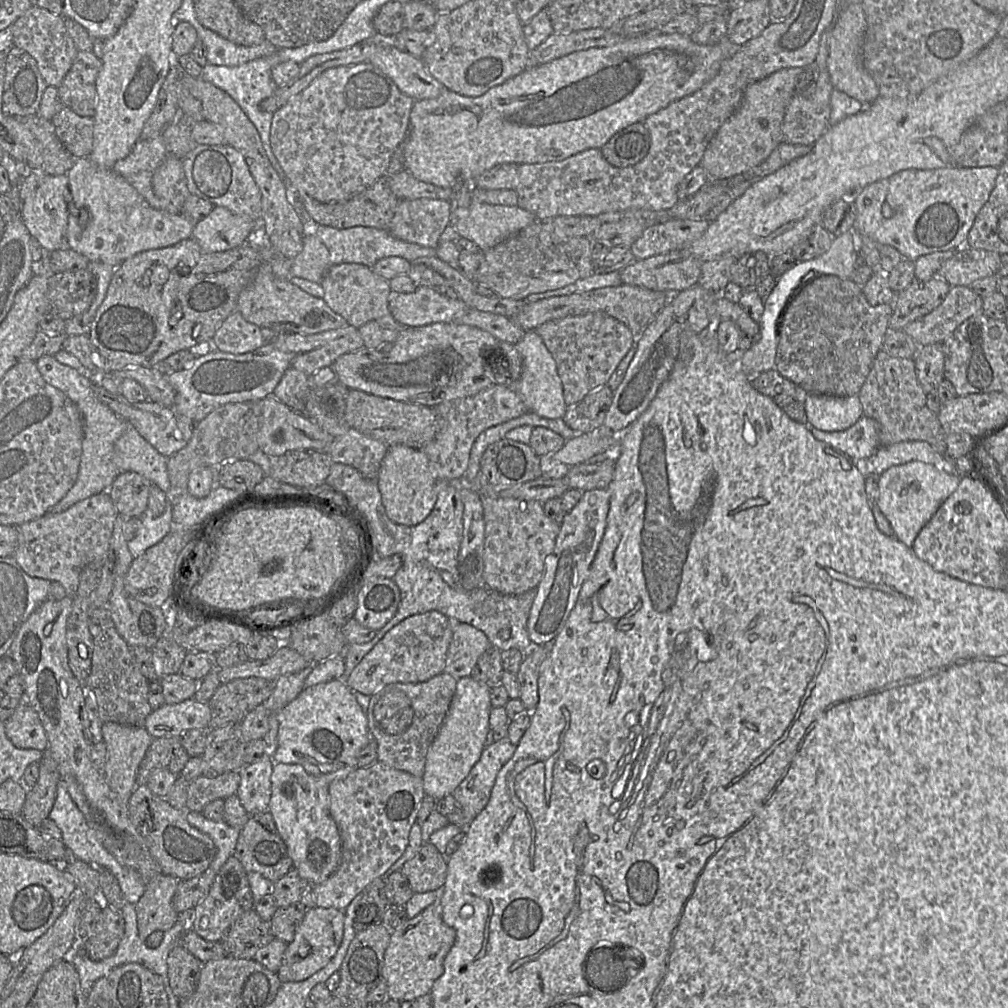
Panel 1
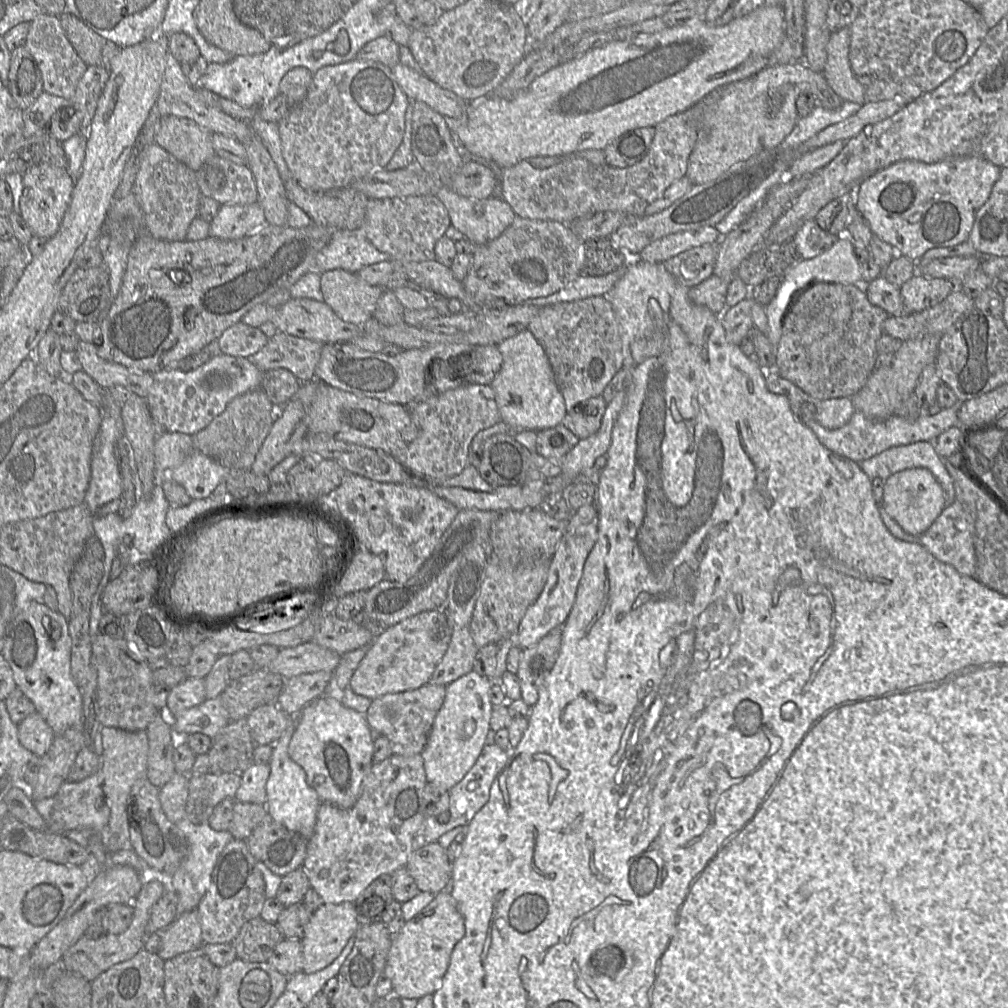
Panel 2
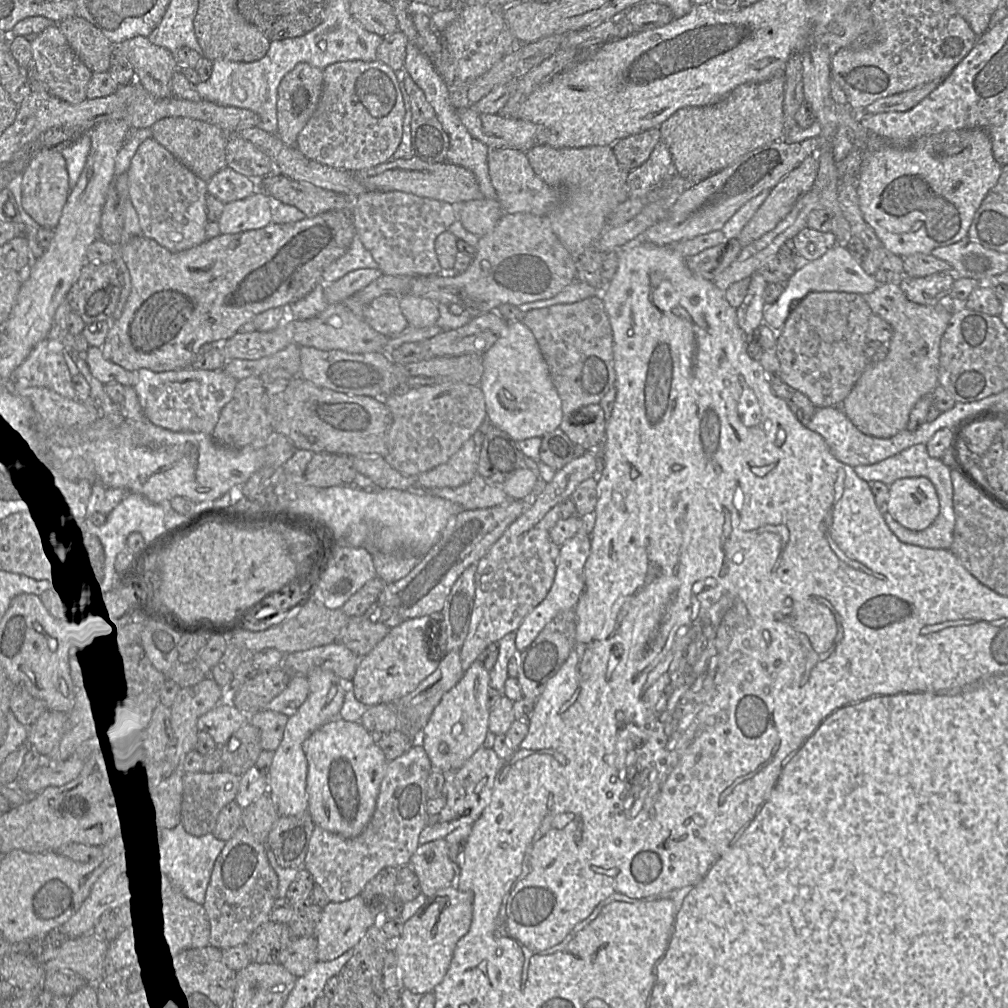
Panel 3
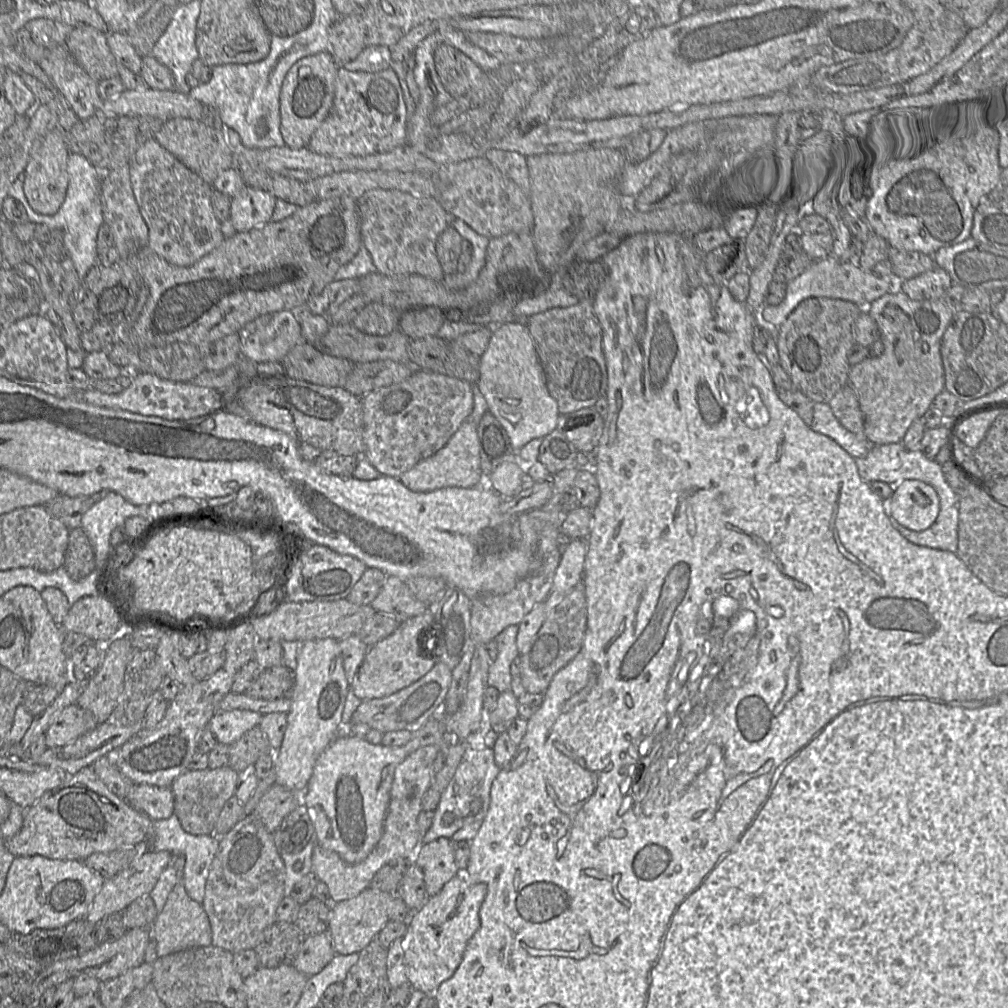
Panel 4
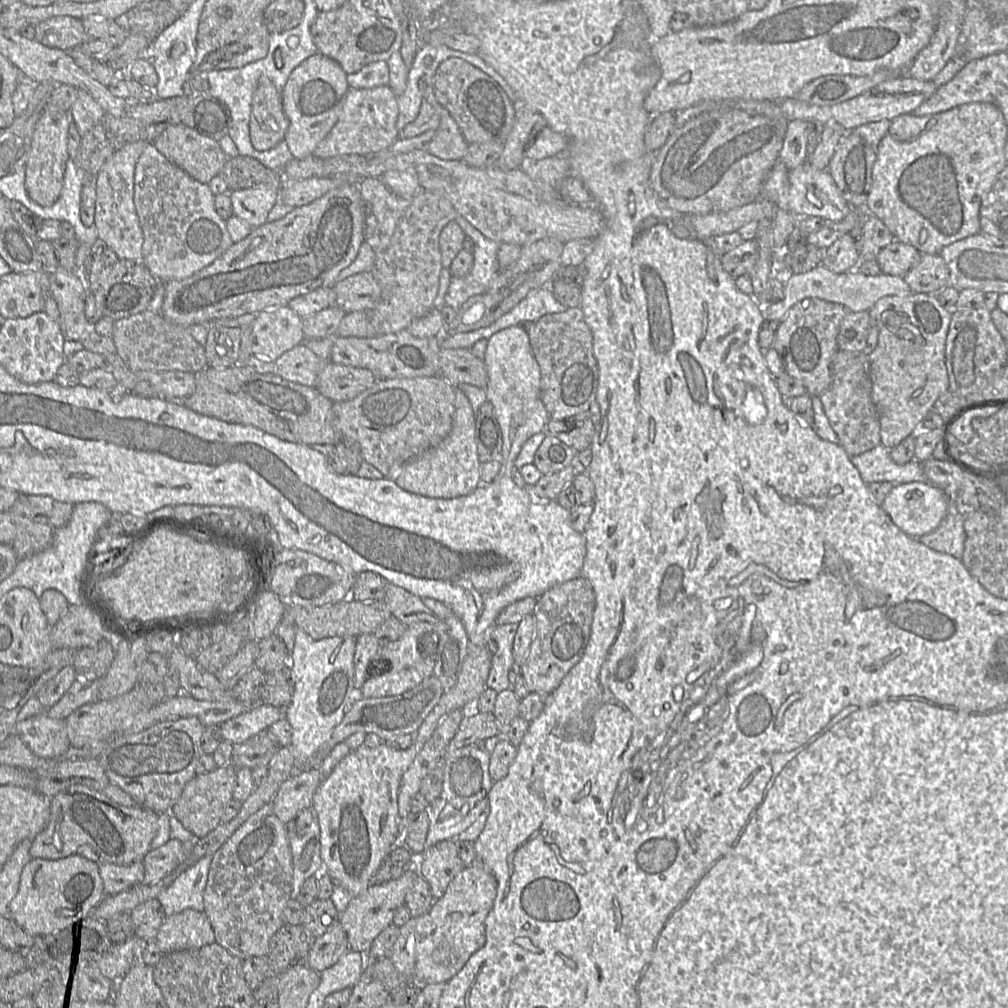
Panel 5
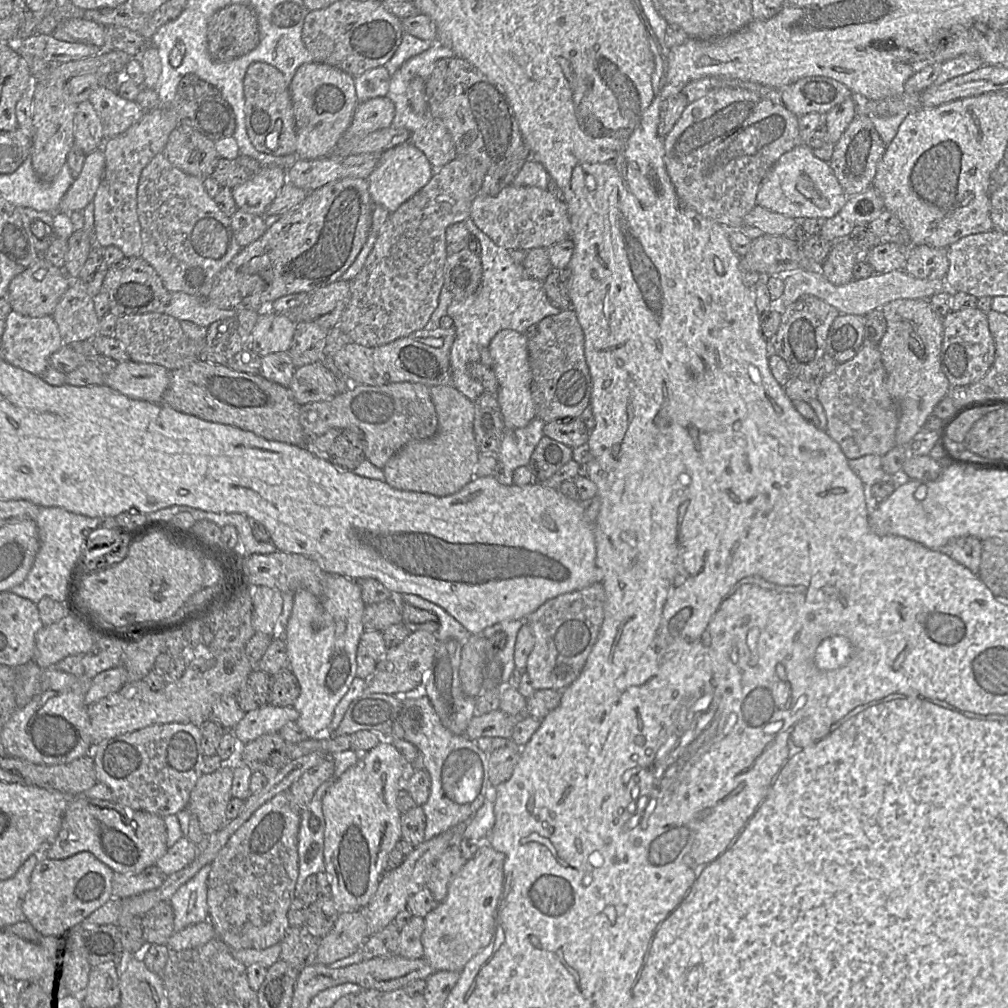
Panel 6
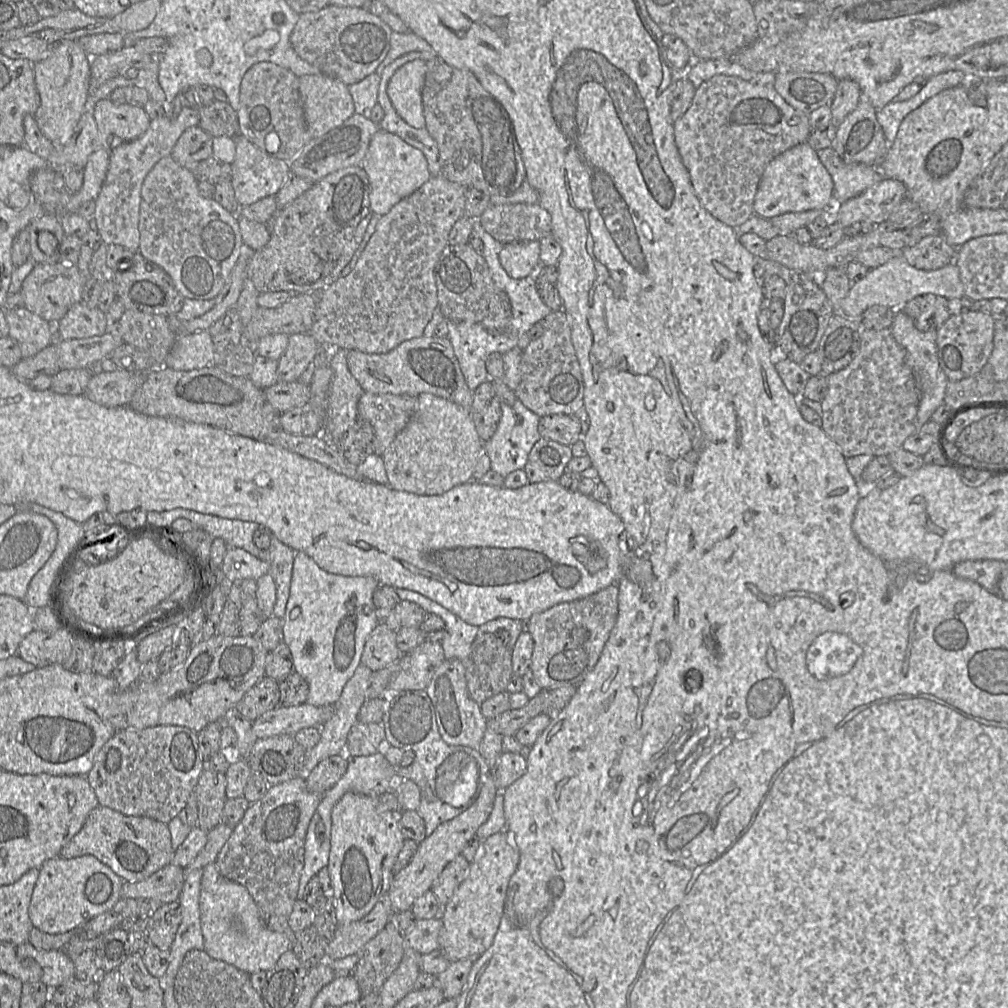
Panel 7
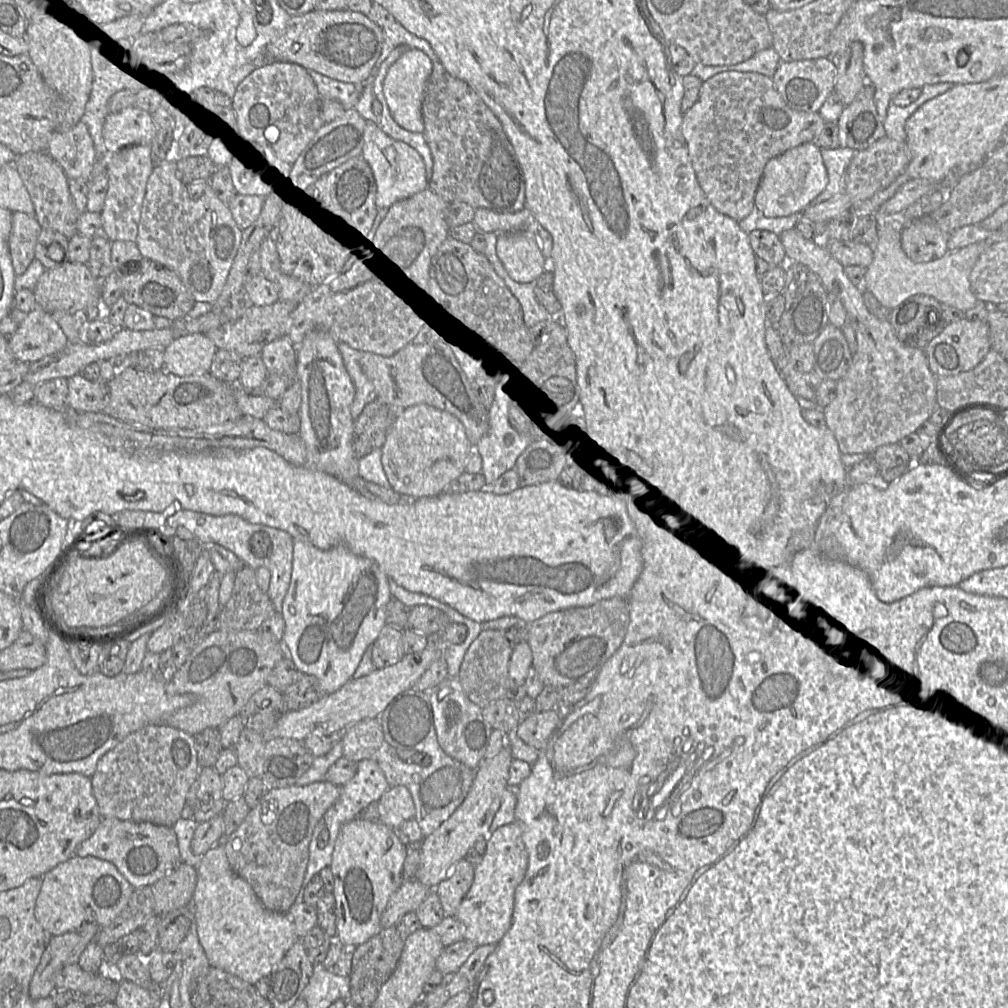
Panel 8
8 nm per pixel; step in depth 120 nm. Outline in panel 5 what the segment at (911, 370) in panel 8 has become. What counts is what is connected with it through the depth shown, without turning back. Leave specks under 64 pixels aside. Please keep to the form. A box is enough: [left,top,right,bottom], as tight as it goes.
[819,354,881,457]

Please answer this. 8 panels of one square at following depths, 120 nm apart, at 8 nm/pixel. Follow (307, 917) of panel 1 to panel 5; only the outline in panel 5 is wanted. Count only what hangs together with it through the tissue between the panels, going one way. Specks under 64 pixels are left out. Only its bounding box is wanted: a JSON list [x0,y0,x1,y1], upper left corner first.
[338,868,415,952]

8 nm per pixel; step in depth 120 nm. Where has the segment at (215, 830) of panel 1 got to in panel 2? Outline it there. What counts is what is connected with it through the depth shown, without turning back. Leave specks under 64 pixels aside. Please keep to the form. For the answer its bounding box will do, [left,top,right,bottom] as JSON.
[176,817,234,897]

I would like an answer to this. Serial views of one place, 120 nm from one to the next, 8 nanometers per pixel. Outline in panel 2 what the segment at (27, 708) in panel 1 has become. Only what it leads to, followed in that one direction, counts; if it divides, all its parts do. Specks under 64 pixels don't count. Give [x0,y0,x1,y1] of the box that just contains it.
[17,712,55,757]

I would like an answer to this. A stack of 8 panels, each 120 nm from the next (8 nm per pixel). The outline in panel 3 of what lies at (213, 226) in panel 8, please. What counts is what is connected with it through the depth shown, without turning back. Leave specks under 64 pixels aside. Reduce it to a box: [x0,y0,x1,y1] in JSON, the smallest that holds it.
[127,138,207,253]

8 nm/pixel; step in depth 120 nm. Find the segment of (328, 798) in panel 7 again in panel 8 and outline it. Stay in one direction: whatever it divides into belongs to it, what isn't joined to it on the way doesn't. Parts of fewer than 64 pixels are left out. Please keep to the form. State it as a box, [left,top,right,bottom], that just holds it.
[323,758,389,850]

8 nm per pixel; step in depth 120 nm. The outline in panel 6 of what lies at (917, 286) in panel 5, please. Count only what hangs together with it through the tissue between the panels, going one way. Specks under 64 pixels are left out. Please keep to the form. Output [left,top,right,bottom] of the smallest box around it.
[903,246,949,279]

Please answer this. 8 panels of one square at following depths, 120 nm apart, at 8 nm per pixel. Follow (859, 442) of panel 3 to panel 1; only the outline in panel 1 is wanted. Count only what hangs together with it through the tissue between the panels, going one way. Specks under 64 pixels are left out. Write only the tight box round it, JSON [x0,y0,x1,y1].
[810,415,880,462]

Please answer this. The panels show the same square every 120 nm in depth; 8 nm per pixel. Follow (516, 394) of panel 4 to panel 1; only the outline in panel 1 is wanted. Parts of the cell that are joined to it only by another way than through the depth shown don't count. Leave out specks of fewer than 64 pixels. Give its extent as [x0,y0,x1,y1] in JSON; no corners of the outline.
[507,331,567,419]

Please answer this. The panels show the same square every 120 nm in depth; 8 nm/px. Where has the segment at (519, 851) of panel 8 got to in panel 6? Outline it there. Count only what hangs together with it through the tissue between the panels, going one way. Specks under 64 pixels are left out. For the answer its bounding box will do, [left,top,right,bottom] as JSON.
[421,841,504,972]

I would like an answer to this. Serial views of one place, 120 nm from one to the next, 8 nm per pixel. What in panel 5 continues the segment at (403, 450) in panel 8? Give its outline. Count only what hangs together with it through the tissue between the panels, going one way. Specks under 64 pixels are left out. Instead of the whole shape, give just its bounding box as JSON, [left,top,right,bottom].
[394,387,480,498]

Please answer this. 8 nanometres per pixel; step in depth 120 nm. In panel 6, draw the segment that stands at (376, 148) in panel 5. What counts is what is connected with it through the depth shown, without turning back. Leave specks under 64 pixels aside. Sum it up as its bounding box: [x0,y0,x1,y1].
[342,96,395,137]

